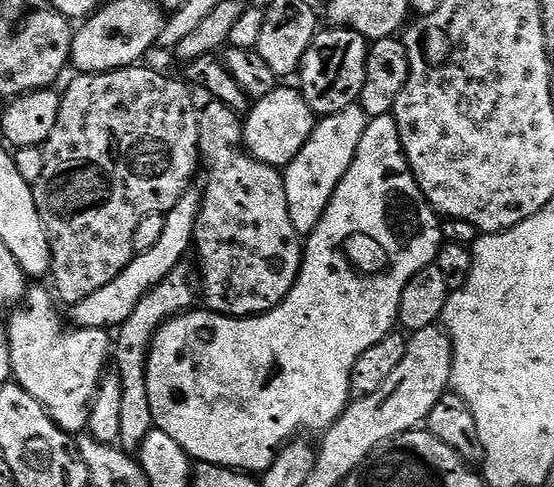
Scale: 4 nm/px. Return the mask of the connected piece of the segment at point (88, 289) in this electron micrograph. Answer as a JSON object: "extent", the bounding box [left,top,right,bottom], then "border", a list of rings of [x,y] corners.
{"extent":[32,65,199,305],"border":[[[134,65],[121,67],[117,71],[104,71],[103,73],[91,73],[90,75],[74,74],[69,88],[61,95],[59,105],[59,121],[55,121],[55,129],[51,137],[43,144],[45,160],[43,161],[43,174],[39,181],[32,184],[35,197],[35,209],[39,209],[39,217],[43,221],[43,229],[47,229],[47,241],[51,245],[51,265],[49,275],[53,279],[52,290],[56,298],[61,299],[66,305],[74,305],[86,300],[91,293],[104,289],[115,277],[127,269],[128,263],[135,256],[133,242],[135,241],[135,229],[139,229],[143,217],[152,215],[165,215],[183,197],[183,193],[190,190],[193,174],[199,171],[199,113],[191,101],[190,88],[180,78],[172,79],[161,71],[152,71],[146,65]]]}

